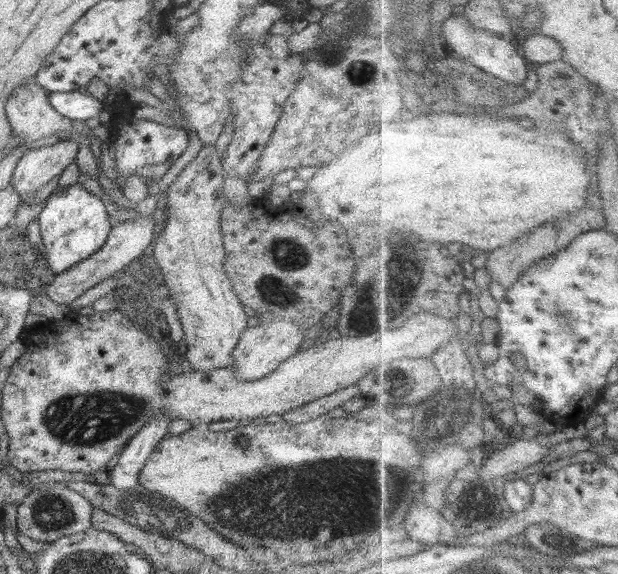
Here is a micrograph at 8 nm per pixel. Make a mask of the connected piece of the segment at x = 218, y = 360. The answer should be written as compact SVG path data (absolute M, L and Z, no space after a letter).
M204 145L198 156L178 174L162 198L166 224L154 240L154 246L150 246L151 260L160 266L182 324L187 348L183 356L196 372L230 367L231 352L247 329L249 318L225 271L226 251L220 216L227 202L220 158L215 145Z

